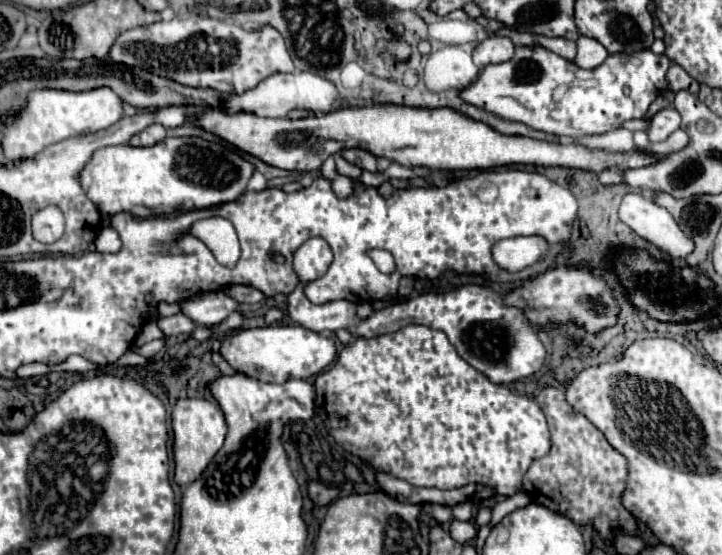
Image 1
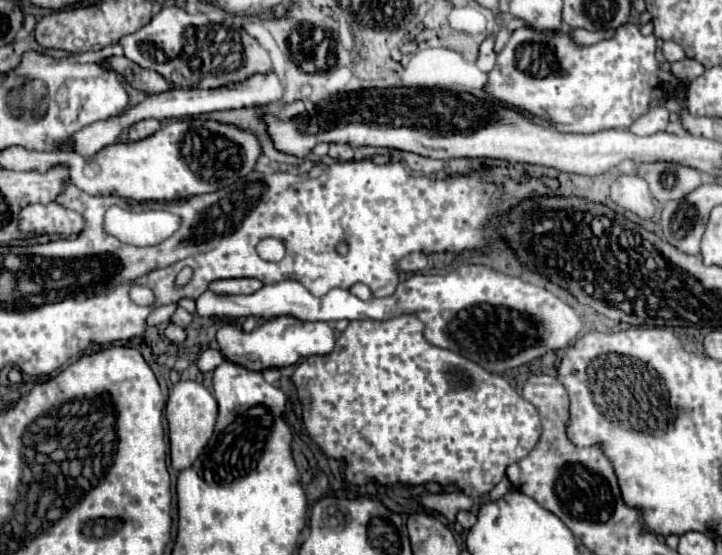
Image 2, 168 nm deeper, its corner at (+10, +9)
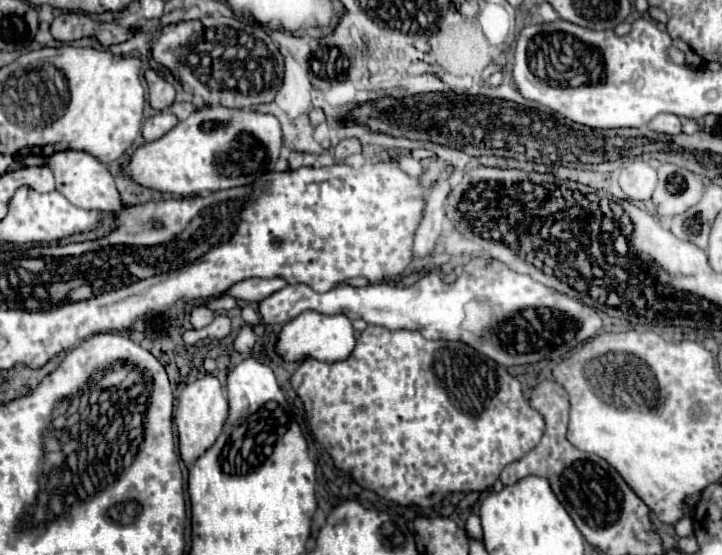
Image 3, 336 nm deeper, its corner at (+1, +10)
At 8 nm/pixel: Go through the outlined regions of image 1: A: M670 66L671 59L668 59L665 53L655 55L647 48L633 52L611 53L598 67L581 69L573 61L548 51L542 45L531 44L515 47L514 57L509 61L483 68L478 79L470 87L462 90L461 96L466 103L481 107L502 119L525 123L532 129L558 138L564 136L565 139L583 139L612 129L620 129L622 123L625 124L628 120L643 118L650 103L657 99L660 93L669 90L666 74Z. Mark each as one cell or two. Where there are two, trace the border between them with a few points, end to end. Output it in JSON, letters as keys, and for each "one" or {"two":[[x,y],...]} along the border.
{"A":"one"}

